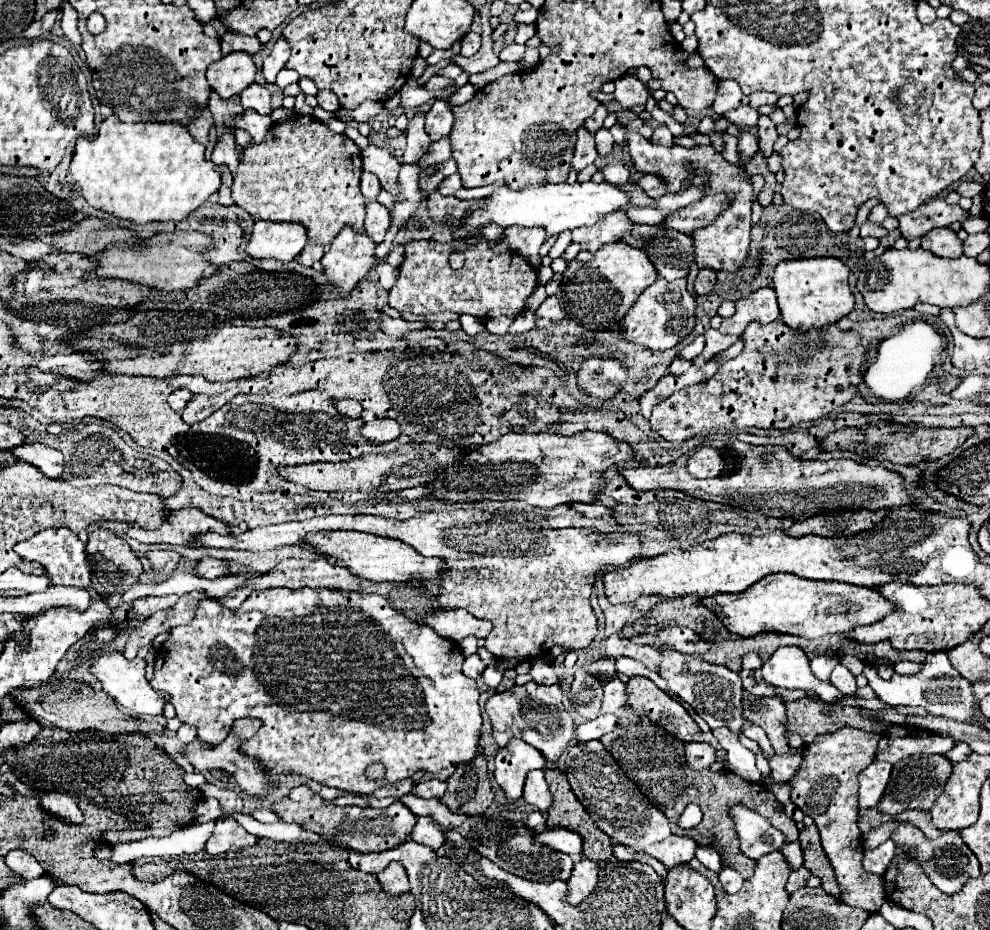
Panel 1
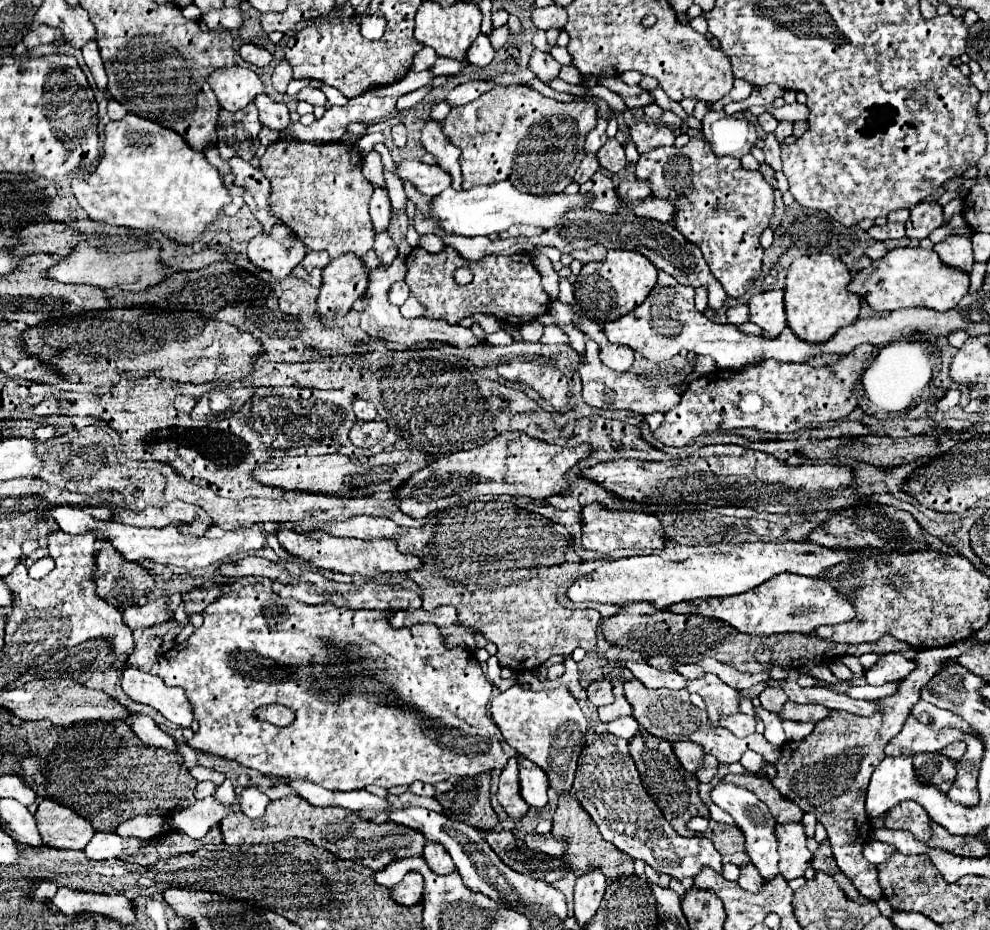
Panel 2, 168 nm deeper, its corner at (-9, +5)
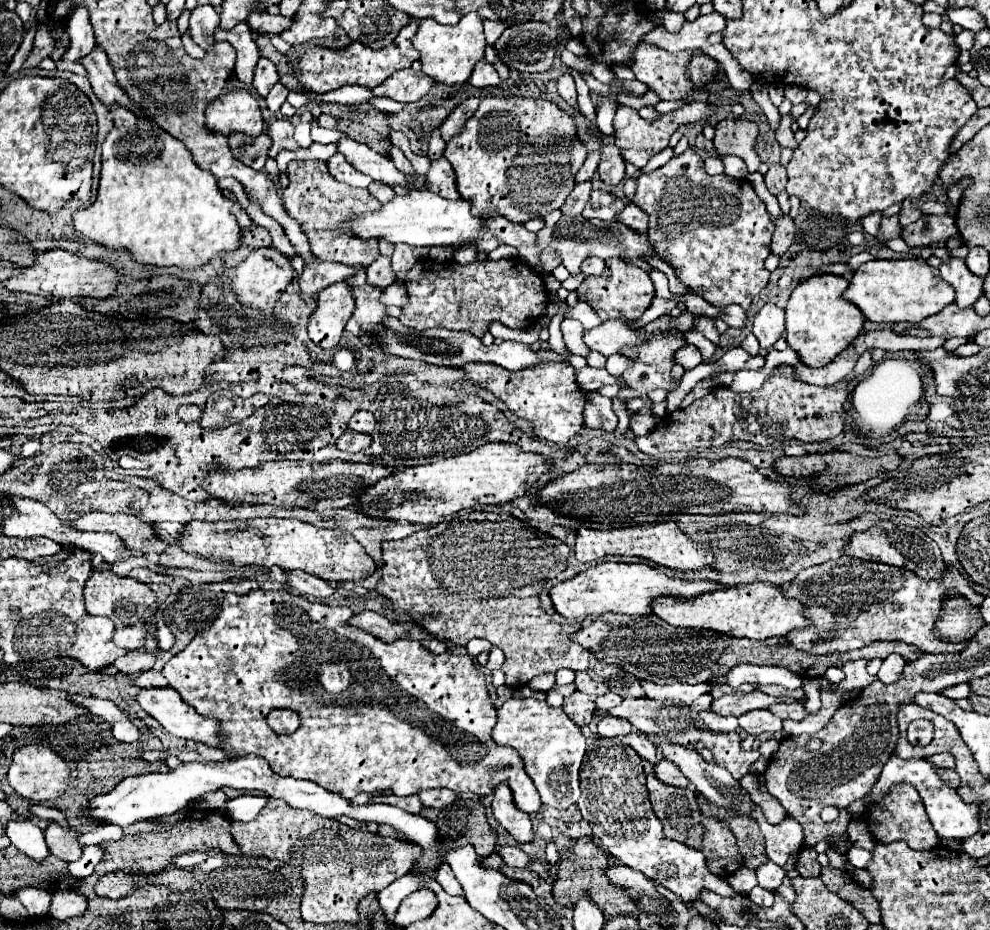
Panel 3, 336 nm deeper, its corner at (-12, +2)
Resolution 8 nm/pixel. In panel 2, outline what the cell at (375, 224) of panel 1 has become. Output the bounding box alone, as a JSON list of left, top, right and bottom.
[373,230,397,266]

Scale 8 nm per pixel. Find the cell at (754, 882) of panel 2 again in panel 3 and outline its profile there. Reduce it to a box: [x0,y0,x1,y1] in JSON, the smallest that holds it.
[748,887,774,907]

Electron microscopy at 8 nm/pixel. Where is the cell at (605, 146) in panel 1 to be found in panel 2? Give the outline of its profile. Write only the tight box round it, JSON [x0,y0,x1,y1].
[597,138,627,172]

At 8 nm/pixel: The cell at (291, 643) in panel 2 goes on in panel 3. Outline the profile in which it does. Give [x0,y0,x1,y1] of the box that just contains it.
[162,591,540,815]

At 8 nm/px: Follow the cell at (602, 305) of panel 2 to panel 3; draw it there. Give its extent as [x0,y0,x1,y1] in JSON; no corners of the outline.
[576,257,654,321]

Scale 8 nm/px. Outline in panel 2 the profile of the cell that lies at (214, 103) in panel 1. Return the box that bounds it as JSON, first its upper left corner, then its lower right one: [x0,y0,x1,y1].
[217,104,261,160]

